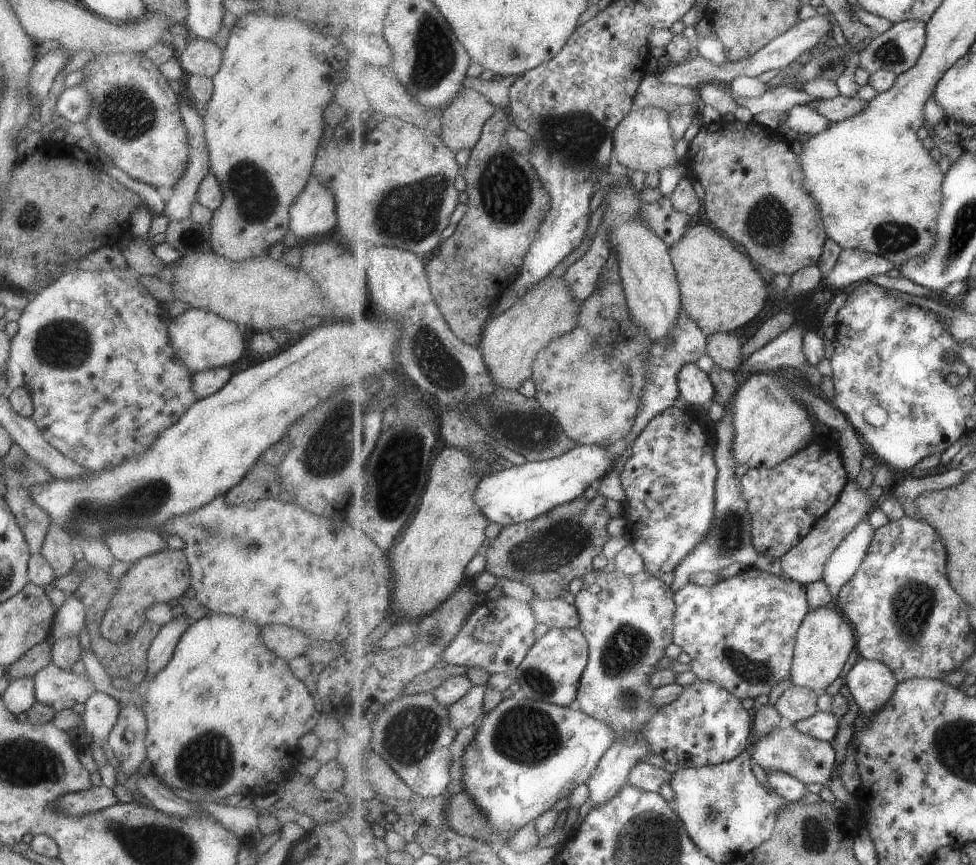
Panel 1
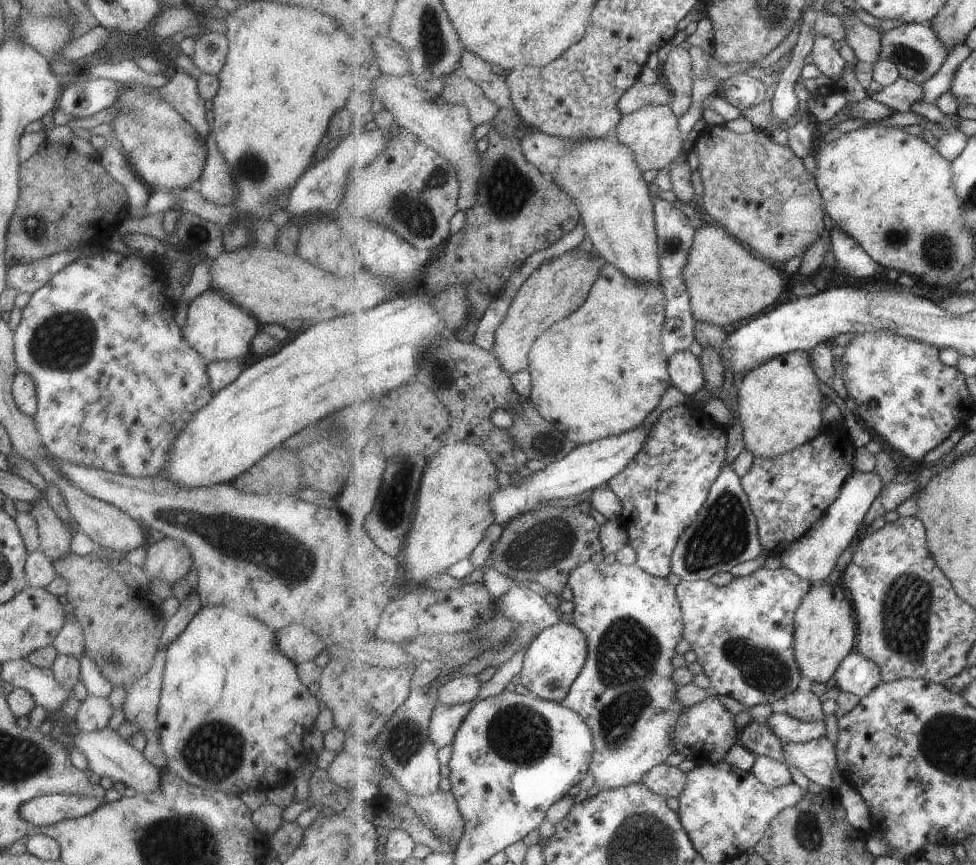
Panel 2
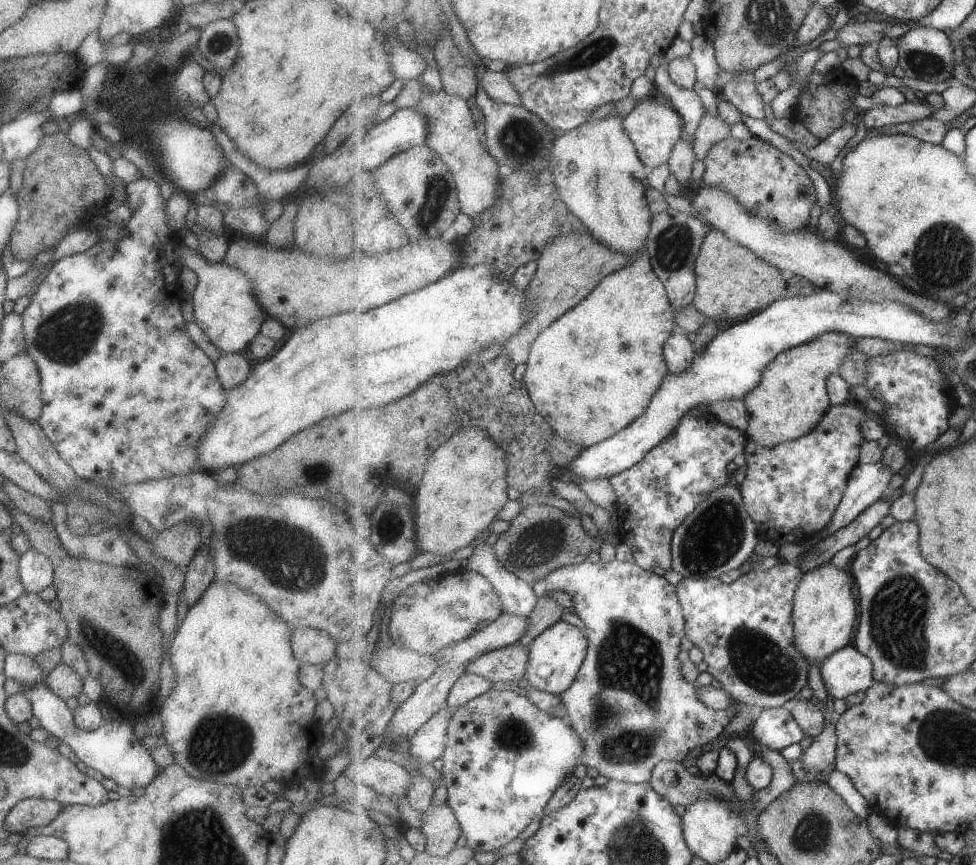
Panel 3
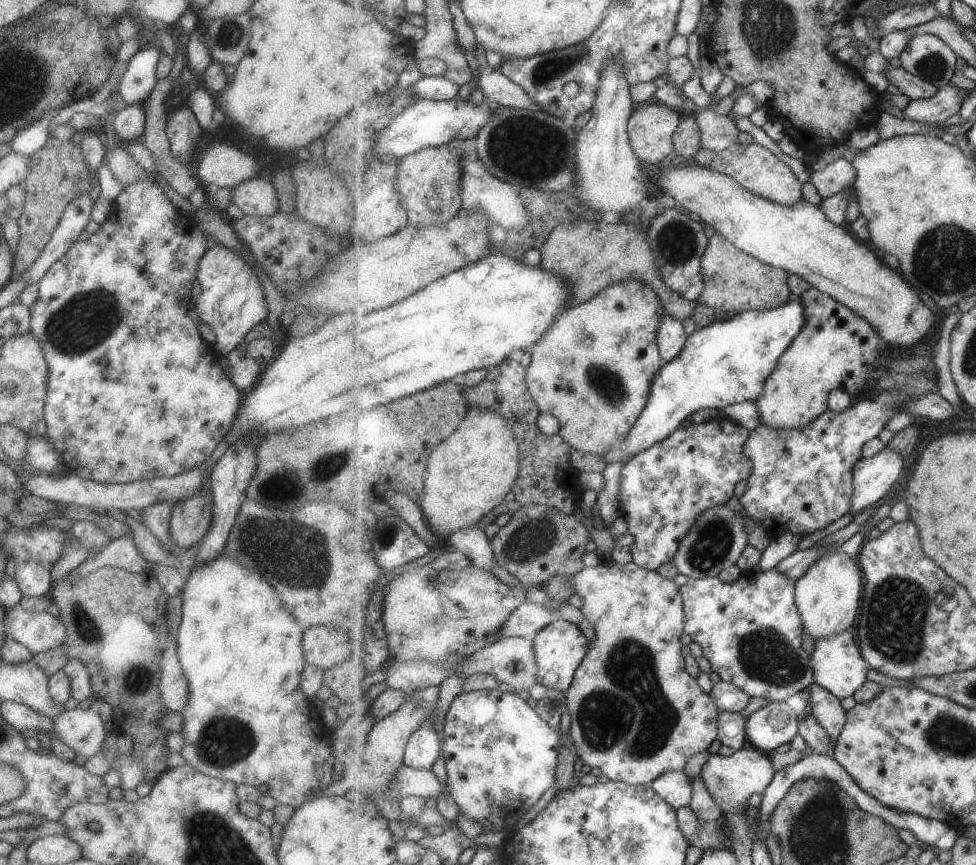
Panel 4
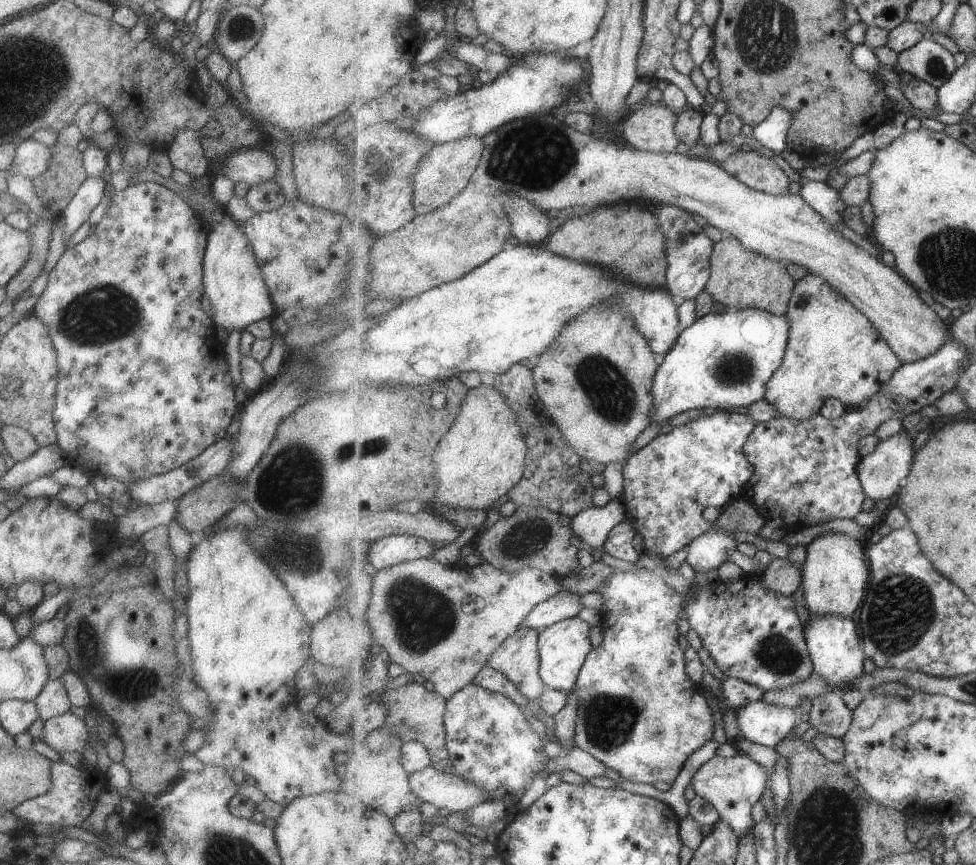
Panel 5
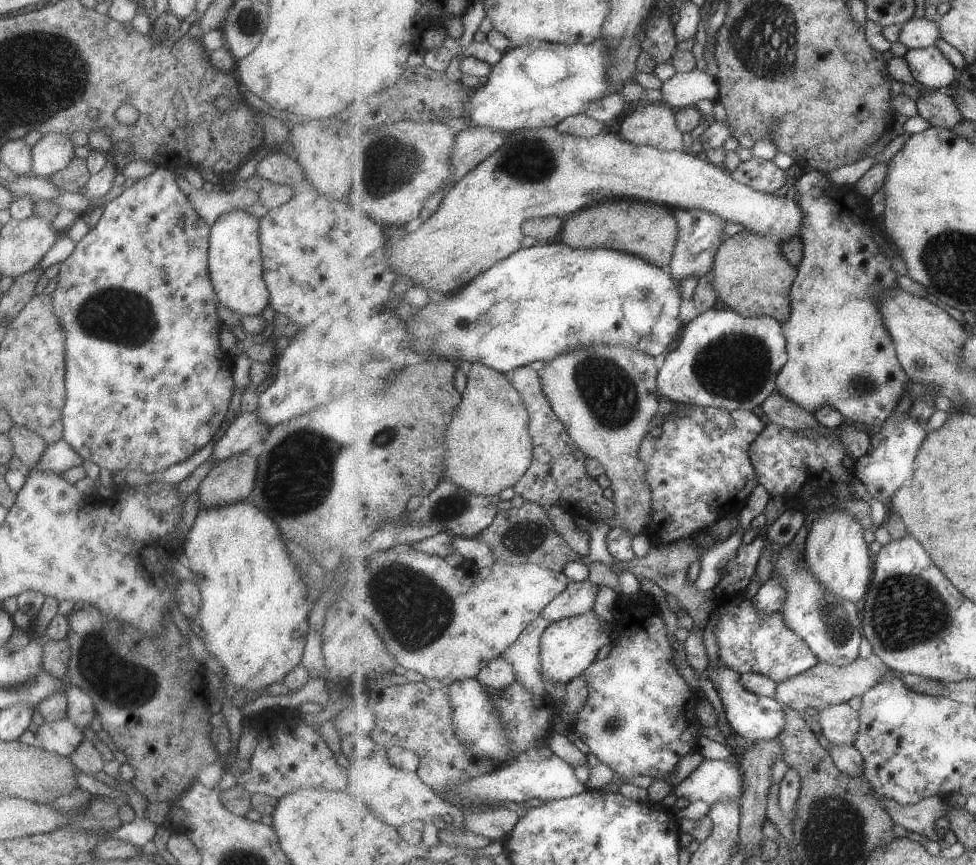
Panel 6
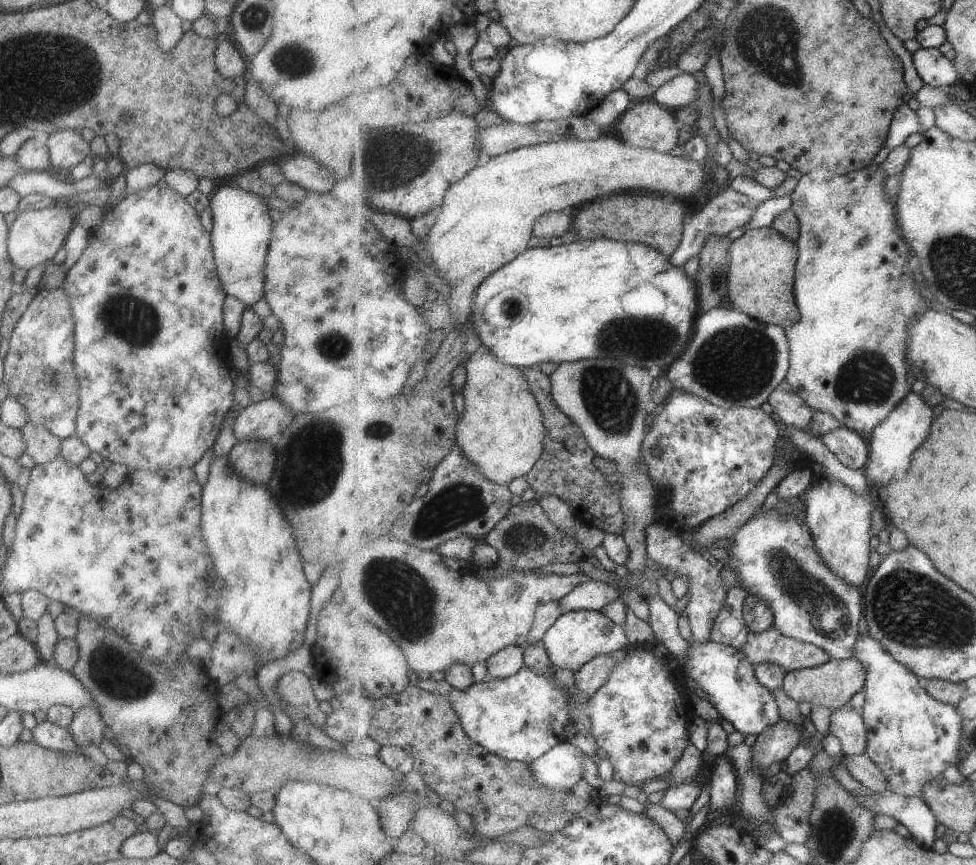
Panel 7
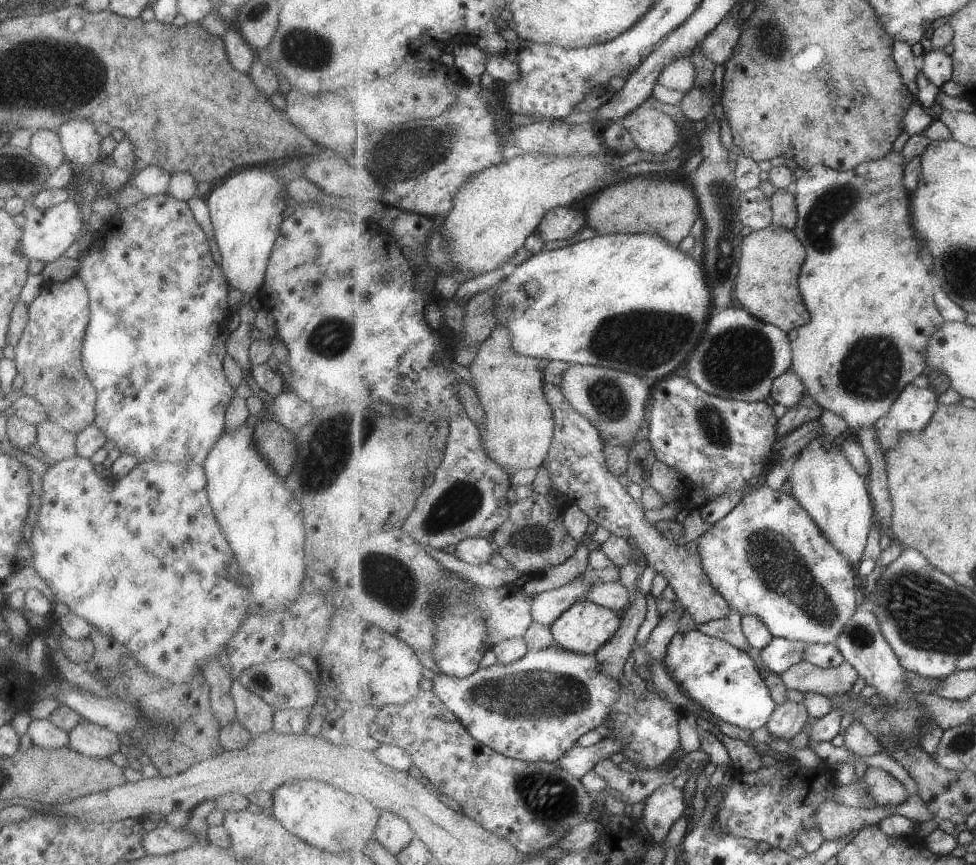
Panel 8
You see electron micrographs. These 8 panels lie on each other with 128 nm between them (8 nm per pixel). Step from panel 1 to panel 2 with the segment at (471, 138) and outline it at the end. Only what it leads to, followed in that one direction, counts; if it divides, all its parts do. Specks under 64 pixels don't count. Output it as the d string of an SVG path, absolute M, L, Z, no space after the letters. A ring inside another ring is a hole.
M461 70L443 76L443 80L445 83L441 96L455 106L465 106L475 127L489 124L499 114L502 104L489 100L485 91L476 82L465 77Z

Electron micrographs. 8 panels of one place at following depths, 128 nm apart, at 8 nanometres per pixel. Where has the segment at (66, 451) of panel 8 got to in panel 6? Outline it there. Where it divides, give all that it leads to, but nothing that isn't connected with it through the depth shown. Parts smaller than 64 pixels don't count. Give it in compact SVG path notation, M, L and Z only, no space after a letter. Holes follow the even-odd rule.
M17 425L11 426L6 436L11 442L12 454L21 461L25 468L33 467L38 463L43 450L48 445L37 434Z

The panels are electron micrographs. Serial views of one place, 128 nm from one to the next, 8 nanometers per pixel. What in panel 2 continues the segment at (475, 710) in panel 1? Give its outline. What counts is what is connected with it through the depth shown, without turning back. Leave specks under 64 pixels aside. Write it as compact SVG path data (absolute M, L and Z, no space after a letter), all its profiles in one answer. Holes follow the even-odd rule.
M477 700L457 705L441 705L433 714L431 739L439 746L453 745L463 722L478 704Z

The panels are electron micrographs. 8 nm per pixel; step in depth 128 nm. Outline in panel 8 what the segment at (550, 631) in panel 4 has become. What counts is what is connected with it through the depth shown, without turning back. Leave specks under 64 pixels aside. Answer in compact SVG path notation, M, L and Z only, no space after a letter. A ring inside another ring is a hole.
M585 599L575 602L571 608L563 612L553 622L551 628L555 643L561 646L563 650L571 650L571 652L577 652L577 654L596 654L597 650L605 642L609 642L615 636L615 632L619 630L621 622L621 612Z

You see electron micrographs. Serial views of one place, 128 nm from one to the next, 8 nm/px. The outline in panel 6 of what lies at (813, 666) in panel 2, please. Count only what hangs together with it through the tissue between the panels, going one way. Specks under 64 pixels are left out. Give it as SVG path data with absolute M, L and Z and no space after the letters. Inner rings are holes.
M844 511L819 515L808 531L804 554L810 572L827 591L857 604L865 599L874 574L870 544L864 538L865 532L852 513Z

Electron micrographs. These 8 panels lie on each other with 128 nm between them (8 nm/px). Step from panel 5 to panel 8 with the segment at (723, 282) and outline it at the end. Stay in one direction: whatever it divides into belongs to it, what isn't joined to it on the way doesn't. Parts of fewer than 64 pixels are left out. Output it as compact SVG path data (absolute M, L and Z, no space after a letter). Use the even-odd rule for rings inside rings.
M771 225L753 231L743 241L739 276L735 285L738 303L762 321L791 332L811 322L811 312L801 296L799 277L807 260L807 248L794 230Z

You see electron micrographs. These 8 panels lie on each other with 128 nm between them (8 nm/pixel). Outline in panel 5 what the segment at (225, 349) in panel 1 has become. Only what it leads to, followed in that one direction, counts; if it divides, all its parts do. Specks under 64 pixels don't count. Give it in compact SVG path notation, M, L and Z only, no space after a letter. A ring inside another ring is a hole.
M225 214L206 234L202 259L202 290L211 307L210 320L227 333L241 332L253 322L267 319L274 311L254 255L240 230L240 224Z

